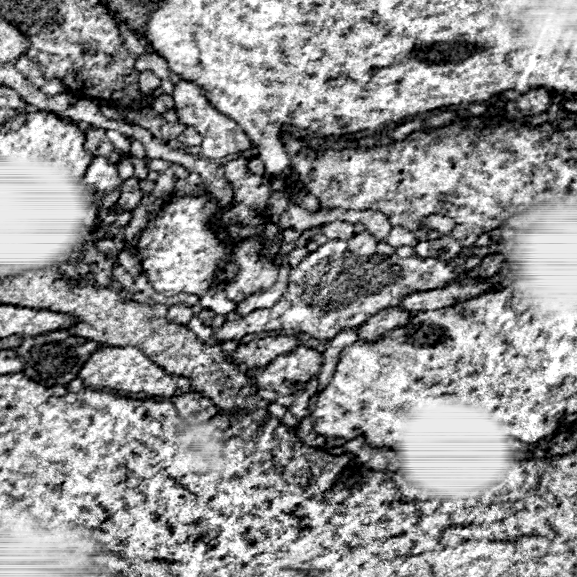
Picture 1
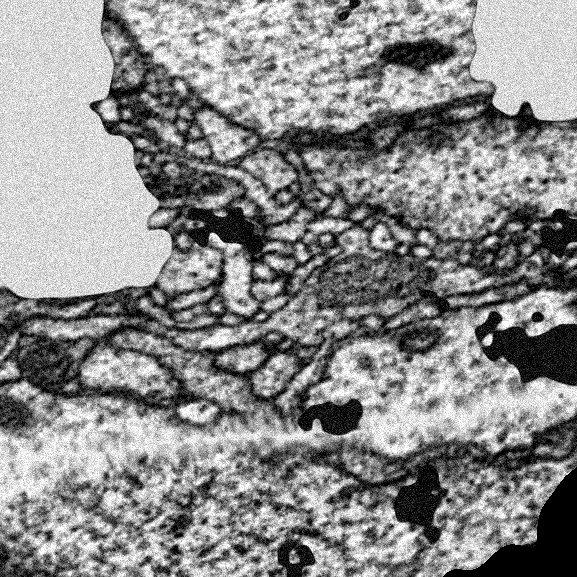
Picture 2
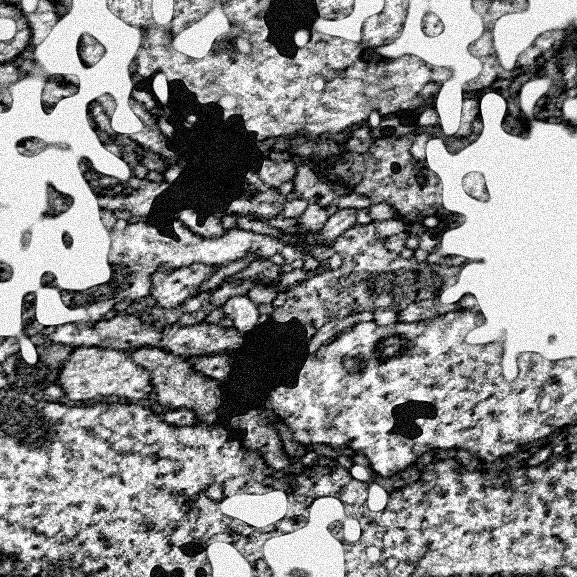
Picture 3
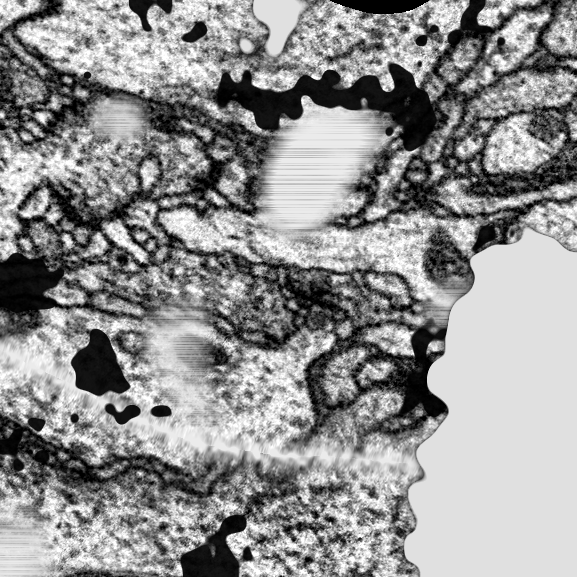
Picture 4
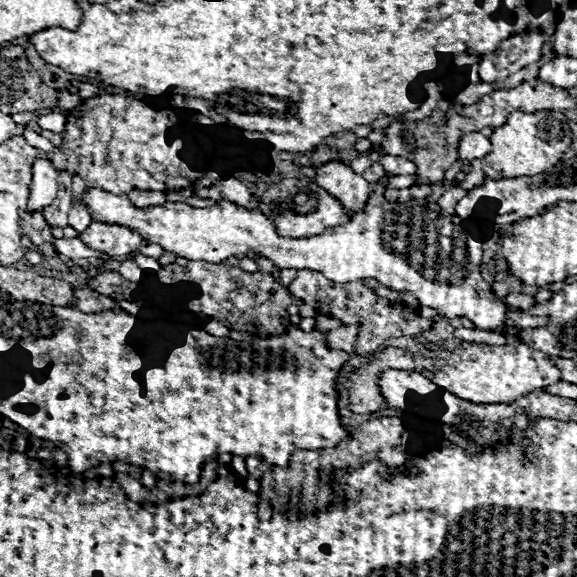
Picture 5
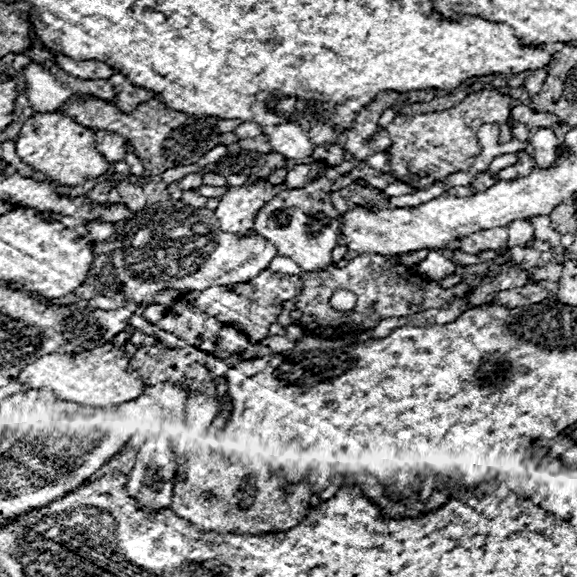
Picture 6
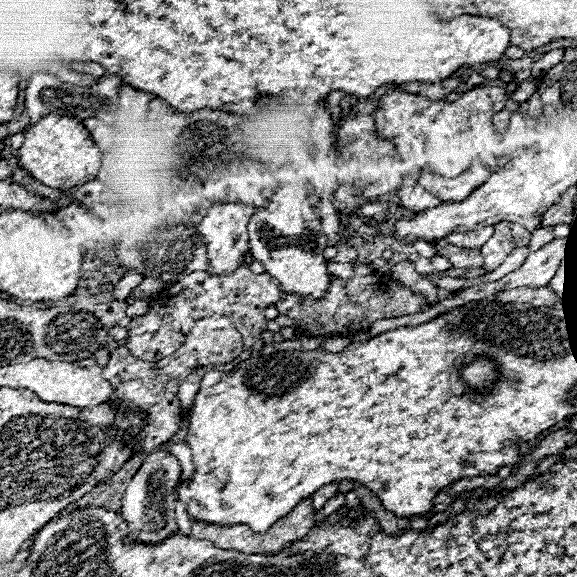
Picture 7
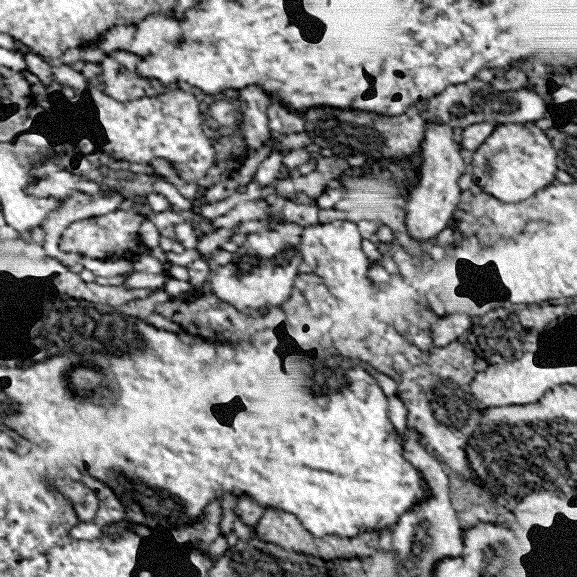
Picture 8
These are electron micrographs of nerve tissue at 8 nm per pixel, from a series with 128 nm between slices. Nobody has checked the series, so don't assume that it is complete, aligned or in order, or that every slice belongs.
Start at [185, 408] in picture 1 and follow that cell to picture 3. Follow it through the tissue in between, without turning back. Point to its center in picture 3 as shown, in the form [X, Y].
[184, 417]

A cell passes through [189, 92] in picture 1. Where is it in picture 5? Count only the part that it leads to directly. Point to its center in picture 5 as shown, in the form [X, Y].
[338, 178]

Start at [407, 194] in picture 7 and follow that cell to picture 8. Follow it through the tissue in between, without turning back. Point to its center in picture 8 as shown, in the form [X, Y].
[116, 234]

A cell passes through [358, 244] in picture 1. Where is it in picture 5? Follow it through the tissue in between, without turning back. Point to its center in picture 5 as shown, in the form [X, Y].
[144, 200]

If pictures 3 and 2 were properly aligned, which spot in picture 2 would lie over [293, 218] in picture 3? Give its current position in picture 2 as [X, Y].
[301, 217]

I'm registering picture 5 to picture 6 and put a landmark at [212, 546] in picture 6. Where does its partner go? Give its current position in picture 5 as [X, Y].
[354, 547]

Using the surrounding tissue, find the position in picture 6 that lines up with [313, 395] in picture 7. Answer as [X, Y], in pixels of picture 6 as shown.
[330, 395]

